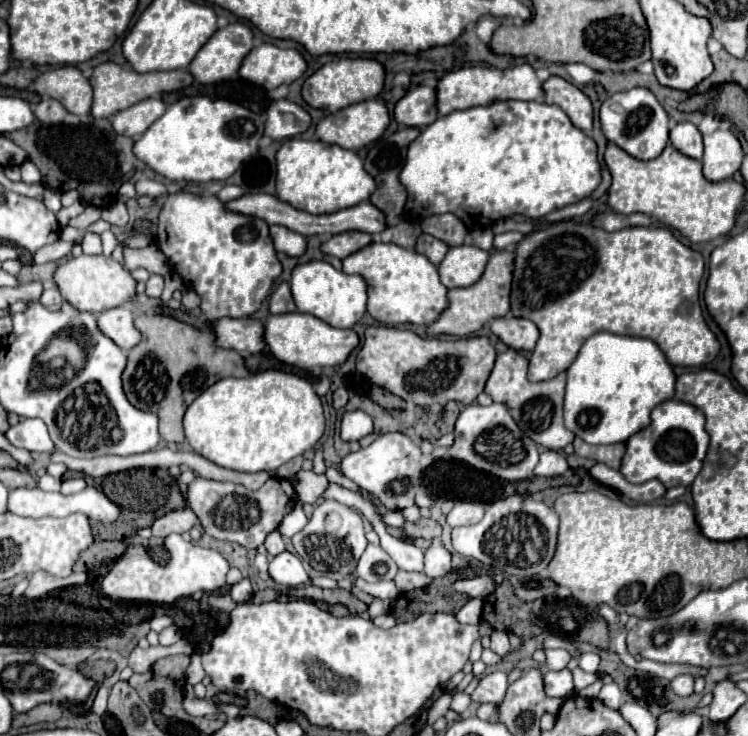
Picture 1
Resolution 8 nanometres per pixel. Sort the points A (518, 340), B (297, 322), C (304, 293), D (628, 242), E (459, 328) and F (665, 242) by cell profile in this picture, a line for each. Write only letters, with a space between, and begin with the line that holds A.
A
B
C
D F
E

